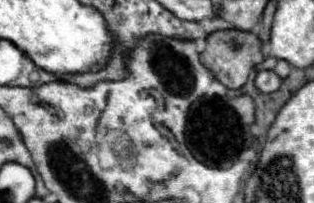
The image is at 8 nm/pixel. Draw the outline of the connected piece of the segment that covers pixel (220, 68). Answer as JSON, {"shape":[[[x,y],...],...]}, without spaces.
{"shape":[[[236,29],[214,31],[206,39],[206,51],[200,55],[200,61],[204,63],[206,69],[210,69],[214,73],[214,77],[222,85],[226,85],[228,89],[240,89],[246,83],[252,67],[256,67],[264,61],[262,43],[256,35],[252,35],[248,31],[236,31]]]}

